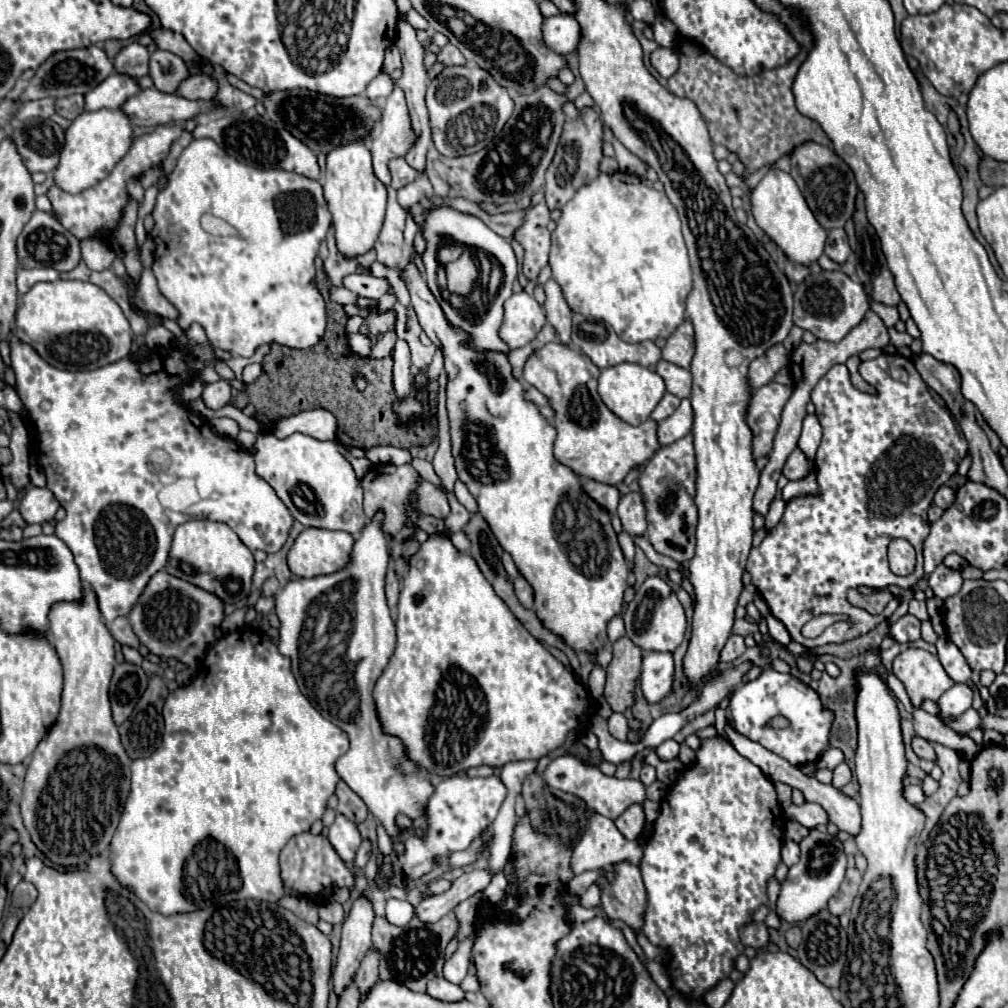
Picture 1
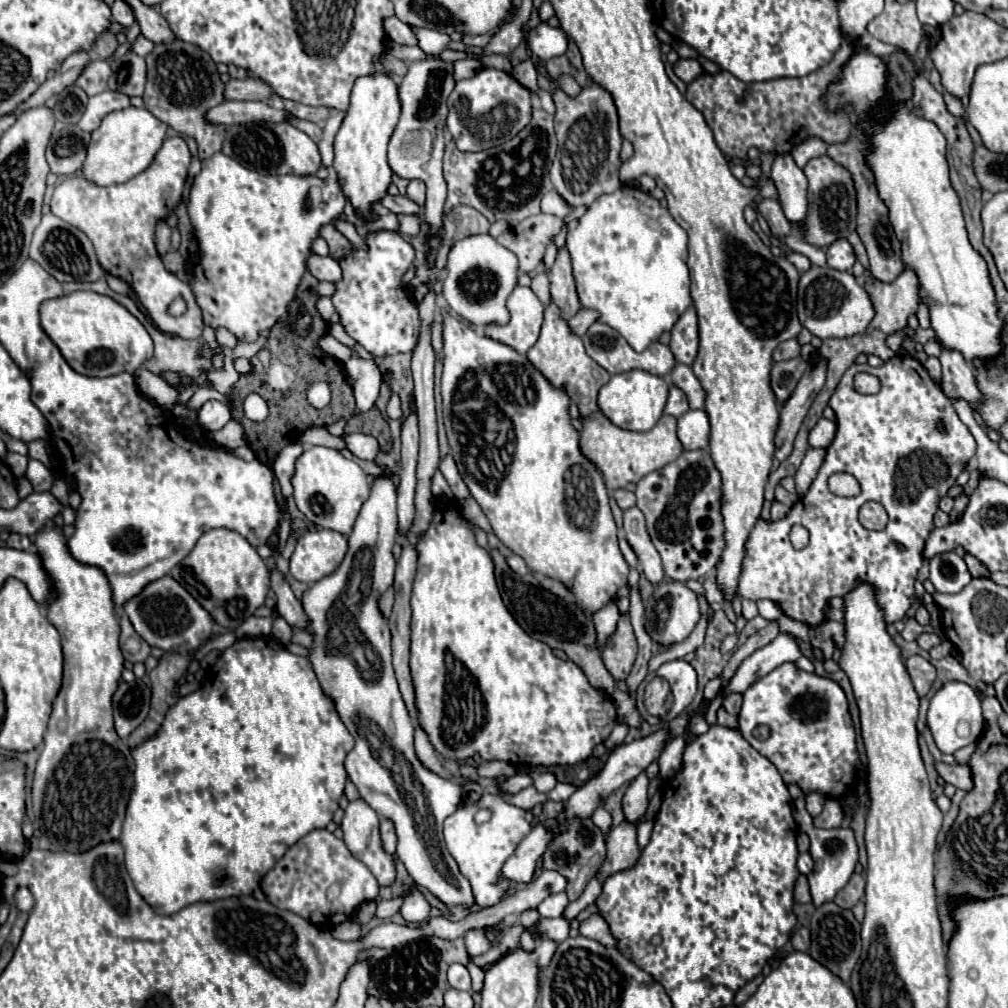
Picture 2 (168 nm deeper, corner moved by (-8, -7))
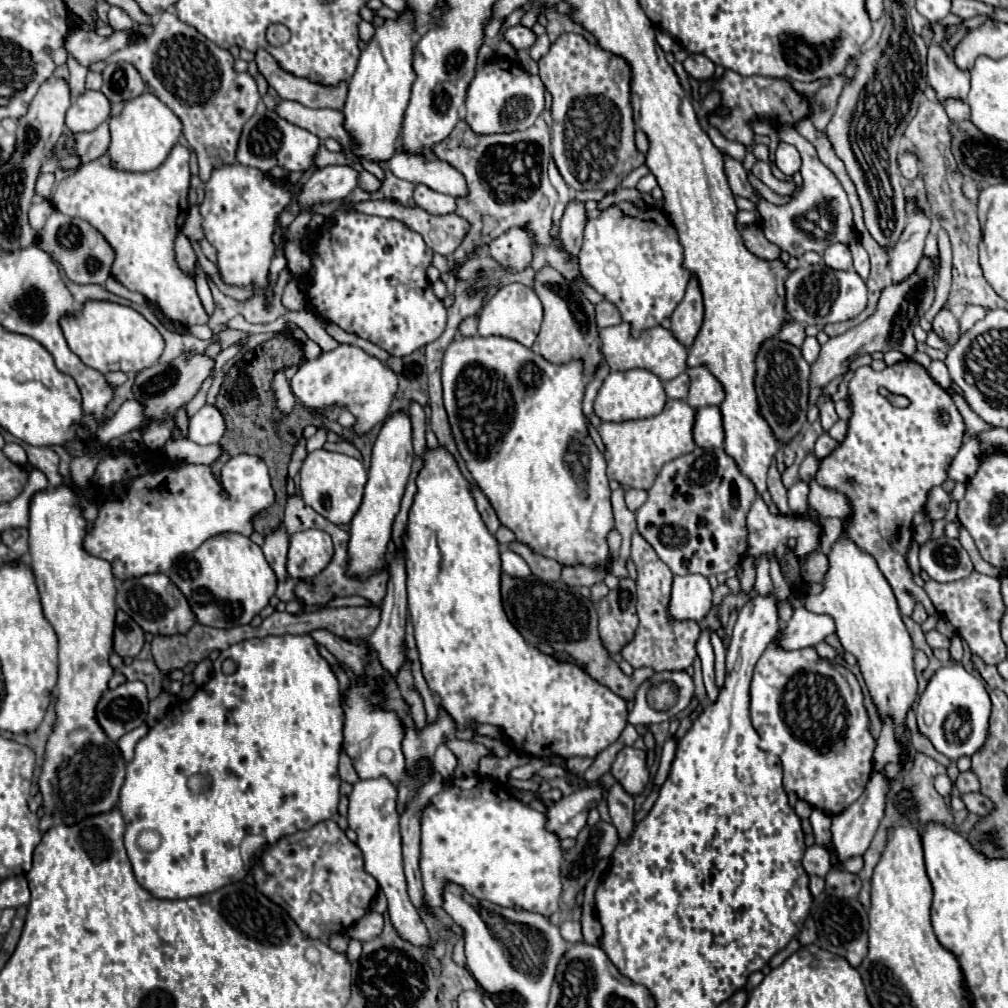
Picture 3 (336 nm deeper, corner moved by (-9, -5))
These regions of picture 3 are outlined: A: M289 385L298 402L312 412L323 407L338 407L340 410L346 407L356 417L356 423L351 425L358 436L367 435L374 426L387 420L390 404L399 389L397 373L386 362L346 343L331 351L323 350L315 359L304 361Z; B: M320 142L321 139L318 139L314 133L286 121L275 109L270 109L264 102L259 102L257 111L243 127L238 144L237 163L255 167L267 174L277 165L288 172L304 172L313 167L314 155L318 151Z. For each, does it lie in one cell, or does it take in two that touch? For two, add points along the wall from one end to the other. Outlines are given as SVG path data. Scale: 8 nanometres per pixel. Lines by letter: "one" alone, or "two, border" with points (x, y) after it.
A: one
B: one

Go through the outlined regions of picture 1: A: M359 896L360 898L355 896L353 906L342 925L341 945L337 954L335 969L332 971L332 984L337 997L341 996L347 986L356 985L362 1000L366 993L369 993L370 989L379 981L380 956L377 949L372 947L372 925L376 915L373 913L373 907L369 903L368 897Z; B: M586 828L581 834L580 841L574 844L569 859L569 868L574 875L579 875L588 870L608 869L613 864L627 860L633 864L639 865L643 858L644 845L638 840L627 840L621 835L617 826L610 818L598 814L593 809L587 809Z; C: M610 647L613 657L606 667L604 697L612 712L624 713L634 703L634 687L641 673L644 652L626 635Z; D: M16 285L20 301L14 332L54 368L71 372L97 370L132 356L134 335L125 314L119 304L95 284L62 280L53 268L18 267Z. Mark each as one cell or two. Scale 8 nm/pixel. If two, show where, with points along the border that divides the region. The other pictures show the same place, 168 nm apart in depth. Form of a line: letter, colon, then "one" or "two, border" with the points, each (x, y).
A: two, border (372, 947), (357, 966), (353, 979), (354, 983)
B: one
C: one
D: two, border (59, 279), (54, 281), (38, 281), (20, 295)

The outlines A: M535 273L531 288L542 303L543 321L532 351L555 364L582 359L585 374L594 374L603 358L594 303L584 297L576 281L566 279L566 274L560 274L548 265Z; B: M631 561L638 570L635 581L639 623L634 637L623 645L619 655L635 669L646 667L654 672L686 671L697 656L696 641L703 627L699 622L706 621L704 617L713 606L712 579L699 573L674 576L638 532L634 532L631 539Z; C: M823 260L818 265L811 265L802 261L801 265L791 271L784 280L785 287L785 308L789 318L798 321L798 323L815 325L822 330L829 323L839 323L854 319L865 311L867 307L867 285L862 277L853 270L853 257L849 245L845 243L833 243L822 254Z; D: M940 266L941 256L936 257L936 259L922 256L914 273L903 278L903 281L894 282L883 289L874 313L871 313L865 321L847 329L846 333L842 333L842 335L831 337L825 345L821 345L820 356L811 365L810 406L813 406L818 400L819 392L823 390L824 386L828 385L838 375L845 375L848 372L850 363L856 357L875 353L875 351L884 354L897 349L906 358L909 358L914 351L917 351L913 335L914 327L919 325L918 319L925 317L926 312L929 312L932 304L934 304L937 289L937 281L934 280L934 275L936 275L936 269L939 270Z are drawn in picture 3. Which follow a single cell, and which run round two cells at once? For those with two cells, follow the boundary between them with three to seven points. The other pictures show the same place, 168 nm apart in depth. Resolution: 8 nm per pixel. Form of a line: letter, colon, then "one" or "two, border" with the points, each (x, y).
A: one
B: two, border (674, 576), (672, 578), (668, 603), (669, 614), (678, 620), (691, 618), (698, 622)
C: two, border (821, 261), (832, 268), (852, 270)
D: one

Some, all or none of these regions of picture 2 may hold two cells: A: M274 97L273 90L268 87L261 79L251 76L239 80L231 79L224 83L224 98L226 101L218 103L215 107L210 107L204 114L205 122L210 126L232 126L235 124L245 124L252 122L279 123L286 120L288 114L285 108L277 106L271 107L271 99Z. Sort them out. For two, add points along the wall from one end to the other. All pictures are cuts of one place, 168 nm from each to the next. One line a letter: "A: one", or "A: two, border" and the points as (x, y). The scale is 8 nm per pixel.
A: two, border (226, 100), (253, 99), (268, 102)

